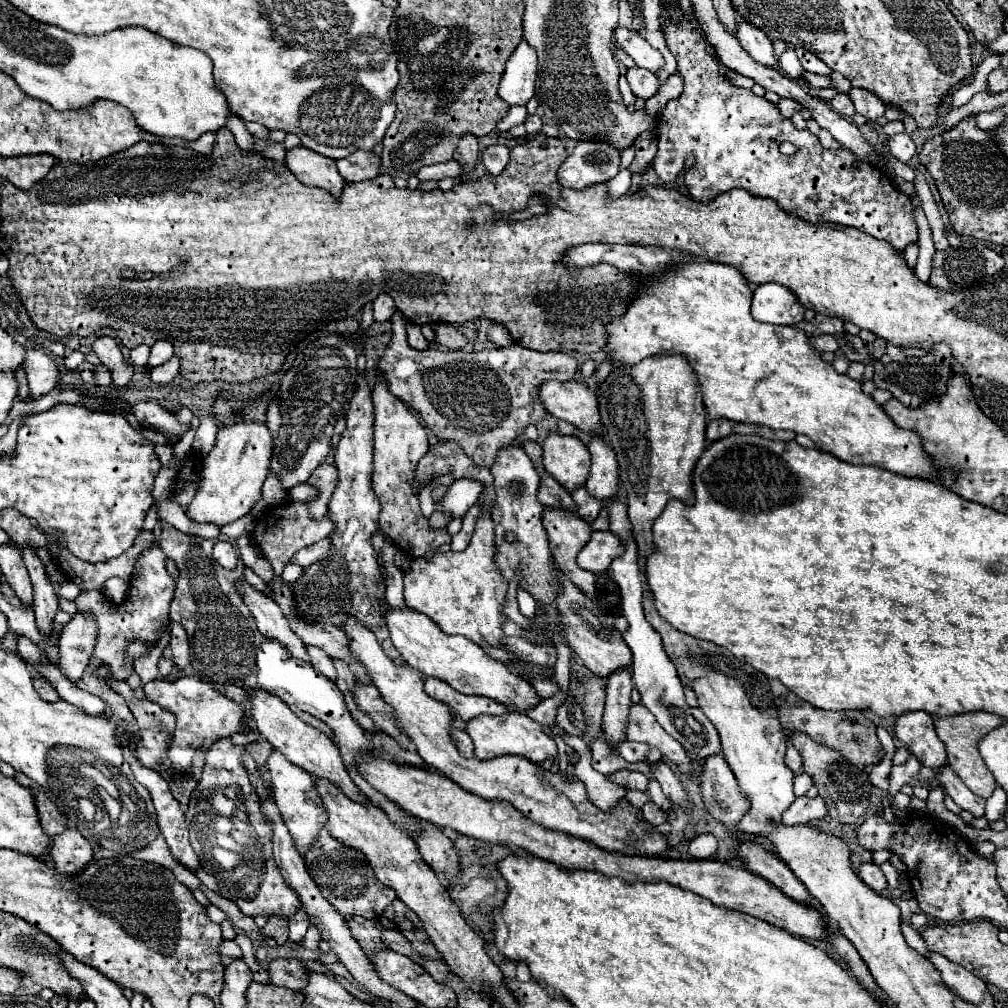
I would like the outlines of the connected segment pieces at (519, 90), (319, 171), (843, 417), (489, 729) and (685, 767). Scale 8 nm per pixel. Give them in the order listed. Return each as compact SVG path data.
M521 40L511 58L507 60L497 94L509 106L527 104L529 98L535 94L535 80L537 52L527 44L527 40Z
M303 146L285 150L285 166L297 176L299 182L329 190L333 196L339 196L345 186L343 176L335 168L335 160L311 152Z
M581 244L569 248L565 258L571 266L609 262L619 270L635 272L641 278L643 288L629 304L625 316L607 326L609 342L605 352L611 354L613 360L619 360L627 366L633 366L653 354L683 352L703 386L703 404L709 412L709 418L725 416L733 422L765 424L773 430L793 430L797 434L809 436L823 452L829 452L849 464L877 464L909 478L935 480L935 476L939 476L931 456L923 452L923 440L919 432L899 428L887 416L885 408L877 404L871 394L861 390L861 382L849 378L847 374L839 374L835 368L831 368L831 362L821 358L821 354L809 344L809 336L803 330L795 326L783 328L763 324L751 316L751 290L743 274L739 274L735 268L699 258L693 260L683 252L655 246Z
M505 712L501 716L477 716L475 720L467 722L465 730L475 742L475 756L481 760L503 756L503 754L517 754L541 764L545 758L557 756L557 746L553 738L543 732L539 722L531 720L523 712Z
M631 704L625 736L629 742L645 742L659 748L661 754L673 760L681 772L691 774L691 760L685 754L683 746L659 726L655 716L651 716L651 712L643 708L643 704Z

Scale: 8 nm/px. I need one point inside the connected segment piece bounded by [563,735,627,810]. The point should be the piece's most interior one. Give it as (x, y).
(604, 793)

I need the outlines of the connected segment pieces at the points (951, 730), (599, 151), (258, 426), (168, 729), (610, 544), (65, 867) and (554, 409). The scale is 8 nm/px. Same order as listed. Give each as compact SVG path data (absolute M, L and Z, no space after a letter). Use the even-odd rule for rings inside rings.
M967 712L967 714L959 714L959 716L947 716L947 718L941 716L935 720L937 736L943 740L943 744L947 748L949 766L955 770L955 774L959 774L959 778L965 782L965 786L981 798L989 798L997 784L995 784L991 770L985 766L981 754L977 752L977 740L1001 724L1003 724L1003 718L997 714L989 714L989 712Z
M579 142L573 154L559 168L559 182L567 188L581 190L611 180L619 172L621 152L607 142Z
M239 418L229 426L219 428L213 450L203 458L203 484L199 486L187 516L195 522L215 522L225 526L245 516L261 498L261 488L269 476L273 438L265 422Z
M101 664L95 668L95 676L99 676L99 680L111 684L111 688L115 688L115 692L119 692L125 700L127 700L127 706L139 726L139 734L141 738L133 738L133 744L135 744L135 752L137 752L137 758L141 760L141 764L145 764L147 768L153 768L157 772L161 772L163 768L169 768L169 760L167 760L167 754L165 754L165 748L167 748L167 742L175 730L175 716L171 712L167 712L165 708L157 706L155 702L149 702L149 700L137 700L131 686L125 682L125 680L115 680L111 676L111 670L107 670L107 664Z
M609 530L593 532L591 540L577 554L577 564L593 574L601 574L609 568L611 560L621 556L623 552L625 548L621 540L615 534L611 534Z
M65 828L63 834L55 836L49 848L55 868L67 876L79 872L93 860L93 846L75 828Z
M547 380L539 388L539 398L555 418L567 420L583 432L601 434L597 396L583 382Z

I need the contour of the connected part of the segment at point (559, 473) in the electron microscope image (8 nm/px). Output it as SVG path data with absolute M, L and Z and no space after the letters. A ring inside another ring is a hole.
M557 432L547 434L547 438L543 442L543 466L565 490L571 492L575 486L585 484L587 474L589 474L589 464L591 464L591 456L587 452L587 446L579 438L561 436Z

